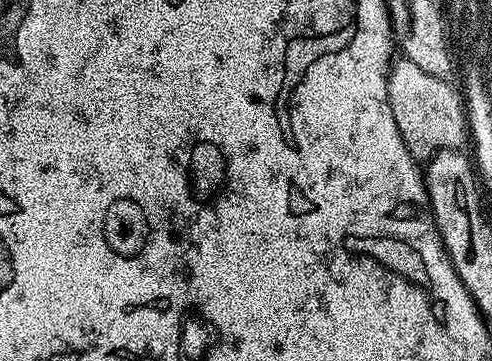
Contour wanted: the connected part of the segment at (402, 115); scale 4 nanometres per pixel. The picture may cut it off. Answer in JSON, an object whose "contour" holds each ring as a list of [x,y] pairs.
{"contour":[[[397,60],[392,63],[389,71],[391,116],[395,116],[395,124],[399,128],[399,136],[403,136],[403,144],[418,160],[428,159],[438,150],[461,150],[464,142],[470,141],[469,122],[466,118],[463,94],[457,86],[456,90],[451,83],[452,81],[436,78],[423,72],[423,68],[418,68],[416,64],[411,64],[407,60]]]}

